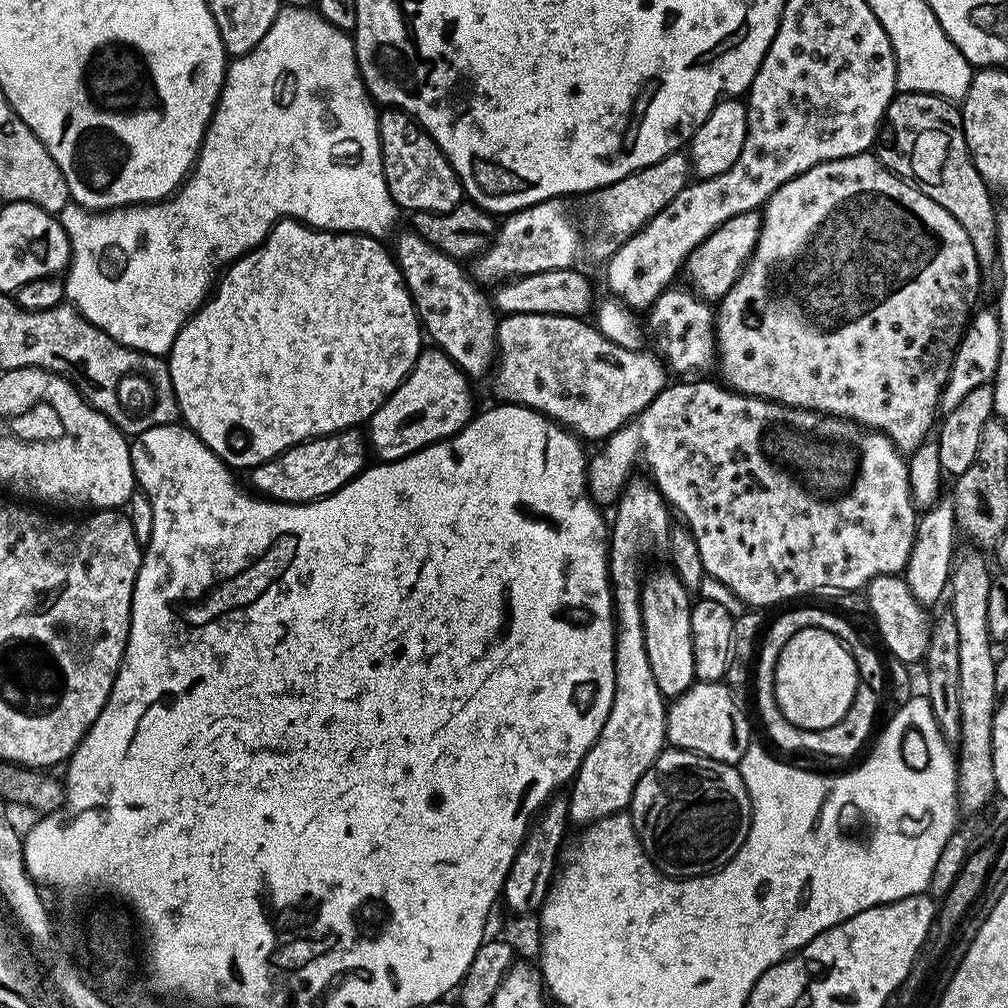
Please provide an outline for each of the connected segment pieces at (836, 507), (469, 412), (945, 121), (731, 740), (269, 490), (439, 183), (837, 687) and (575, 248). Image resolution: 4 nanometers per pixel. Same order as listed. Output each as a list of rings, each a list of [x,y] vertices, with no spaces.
[[[692,378],[689,384],[674,384],[669,383],[667,387],[663,388],[660,393],[649,403],[640,413],[628,421],[628,423],[621,426],[621,428],[605,439],[599,445],[600,448],[596,453],[591,453],[588,461],[588,496],[594,501],[597,506],[605,506],[604,504],[611,505],[613,501],[619,497],[623,492],[625,484],[632,479],[634,473],[637,471],[636,459],[644,452],[644,464],[648,467],[647,475],[650,477],[660,495],[664,498],[664,503],[668,505],[673,513],[676,512],[681,516],[683,523],[686,525],[689,532],[692,533],[694,542],[698,542],[698,554],[702,554],[702,566],[705,573],[722,582],[723,586],[728,587],[734,595],[740,599],[744,606],[753,604],[756,608],[764,608],[767,604],[780,604],[783,600],[792,600],[795,596],[804,596],[807,592],[816,592],[819,588],[841,588],[844,592],[852,592],[855,588],[863,589],[870,583],[875,576],[894,576],[903,573],[904,567],[908,565],[910,558],[910,550],[912,543],[916,537],[916,522],[918,519],[918,509],[912,500],[912,491],[910,490],[910,478],[908,477],[908,461],[905,453],[901,452],[899,448],[894,446],[894,442],[889,436],[883,436],[880,432],[873,432],[872,429],[864,427],[862,424],[855,424],[853,420],[845,420],[842,416],[827,416],[825,412],[811,412],[805,408],[791,408],[785,404],[776,404],[773,400],[763,400],[757,396],[744,396],[741,392],[733,392],[731,388],[724,387],[723,383],[712,380],[696,380],[700,378]]]
[[[435,346],[425,347],[408,376],[384,399],[384,405],[376,410],[372,419],[367,421],[366,440],[370,445],[371,455],[373,452],[375,459],[380,462],[400,460],[403,456],[414,454],[426,446],[437,444],[440,440],[447,440],[449,436],[461,432],[474,415],[472,388],[468,384],[471,384],[469,377],[464,375],[464,371],[447,354]]]
[[[900,92],[888,103],[882,127],[874,145],[874,155],[891,172],[916,185],[934,202],[938,202],[970,234],[970,246],[978,258],[981,269],[996,268],[998,205],[992,201],[993,193],[978,174],[964,137],[964,118],[959,107],[940,96],[921,92]]]
[[[697,682],[667,705],[666,740],[673,748],[709,756],[723,764],[739,765],[748,745],[753,743],[748,716],[736,705],[732,692],[724,682]]]
[[[345,430],[300,441],[293,448],[287,448],[281,456],[251,469],[251,487],[261,497],[279,500],[281,504],[307,504],[309,500],[318,500],[321,496],[337,492],[342,485],[360,475],[366,467],[366,440],[358,433],[356,430]]]
[[[385,107],[379,113],[380,153],[386,186],[392,201],[401,209],[414,212],[449,212],[465,199],[464,189],[444,156],[444,151],[434,143],[432,137],[400,108]]]
[[[803,628],[776,657],[776,672],[772,676],[772,687],[776,689],[776,701],[782,714],[794,726],[806,730],[822,730],[834,726],[850,710],[854,694],[861,683],[861,676],[856,673],[854,658],[837,636],[832,636],[827,628]]]
[[[563,199],[543,200],[529,208],[519,208],[517,212],[509,212],[503,217],[494,242],[489,244],[479,256],[475,257],[470,264],[470,272],[481,285],[495,286],[503,281],[513,279],[517,276],[529,276],[546,270],[562,270],[573,267],[582,256],[582,228],[572,217],[572,212],[567,208]]]

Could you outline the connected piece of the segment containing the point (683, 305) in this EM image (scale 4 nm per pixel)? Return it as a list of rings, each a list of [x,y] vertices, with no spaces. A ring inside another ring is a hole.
[[[669,286],[665,288],[664,293],[652,303],[651,308],[647,309],[646,328],[651,335],[652,332],[656,335],[655,351],[659,353],[664,363],[673,373],[676,371],[696,374],[699,373],[696,372],[699,368],[708,368],[711,364],[713,367],[714,361],[717,359],[714,308],[709,301],[701,298],[695,291],[689,290],[687,287],[684,287],[685,289],[676,287],[677,286]]]

